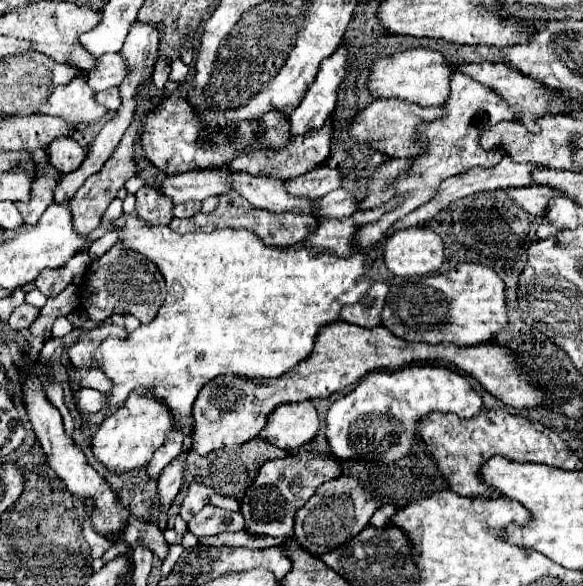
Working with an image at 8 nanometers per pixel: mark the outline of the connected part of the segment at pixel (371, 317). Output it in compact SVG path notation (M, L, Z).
M375 282L371 286L371 292L359 302L343 308L341 320L363 326L363 328L373 328L381 324L381 310L385 306L385 298L389 294L389 286L385 282Z

